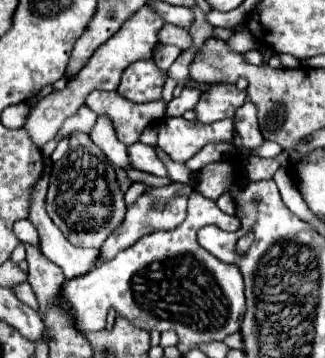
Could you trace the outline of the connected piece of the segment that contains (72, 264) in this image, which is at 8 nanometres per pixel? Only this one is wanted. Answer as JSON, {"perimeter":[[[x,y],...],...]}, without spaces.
{"perimeter":[[[44,173],[42,178],[38,178],[36,186],[32,186],[28,220],[38,230],[42,254],[54,264],[58,264],[64,270],[66,278],[70,280],[90,272],[94,260],[98,258],[98,250],[76,248],[64,238],[64,234],[60,234],[60,230],[56,230],[56,224],[48,218],[48,212],[44,210],[44,198],[47,195],[49,180],[50,174]]]}

